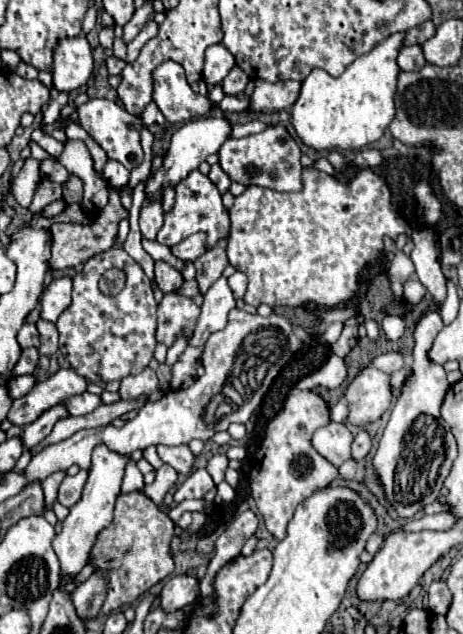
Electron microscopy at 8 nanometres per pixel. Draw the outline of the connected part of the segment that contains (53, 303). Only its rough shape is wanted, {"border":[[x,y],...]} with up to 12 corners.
{"border":[[71,277],[53,279],[41,295],[41,319],[57,321],[71,305]]}

